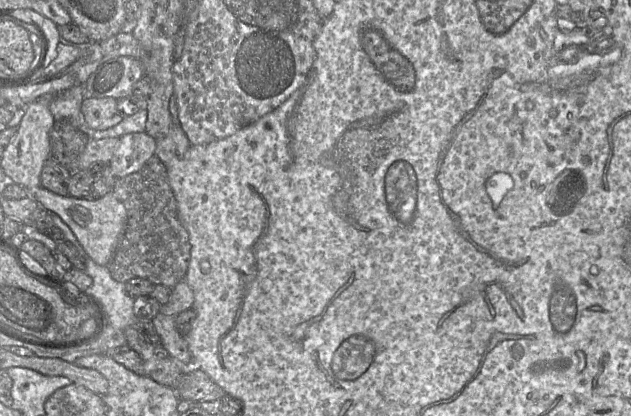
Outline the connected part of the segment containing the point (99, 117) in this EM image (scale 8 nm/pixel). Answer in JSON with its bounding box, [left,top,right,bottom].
[81,97,124,130]

